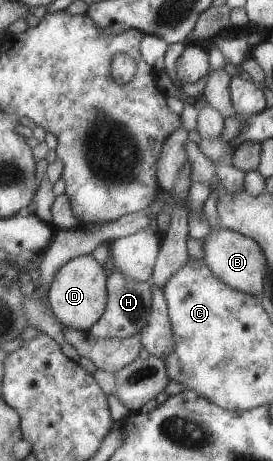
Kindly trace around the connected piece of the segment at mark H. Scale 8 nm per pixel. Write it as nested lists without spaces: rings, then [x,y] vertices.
[[[117,268],[107,275],[108,302],[103,316],[88,330],[95,338],[117,337],[141,340],[141,330],[147,326],[147,316],[151,310],[153,288],[151,281],[135,282],[121,274]]]

